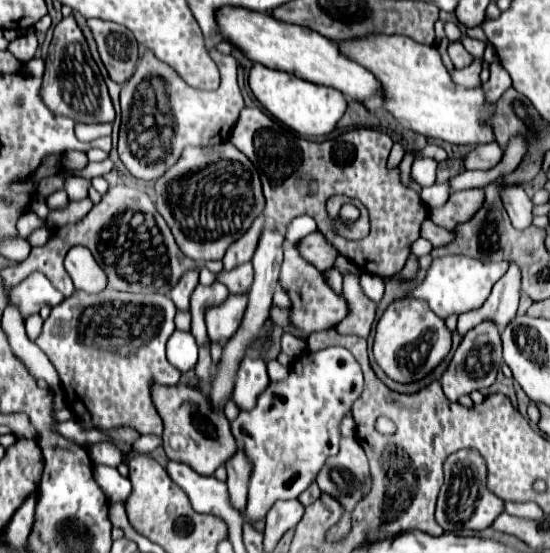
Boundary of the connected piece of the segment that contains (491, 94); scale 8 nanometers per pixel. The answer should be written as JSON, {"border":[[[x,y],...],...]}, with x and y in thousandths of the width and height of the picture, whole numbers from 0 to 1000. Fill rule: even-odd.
{"border":[[[893,114],[889,125],[893,125],[893,139],[885,150],[878,150],[878,165],[882,165],[882,175],[893,186],[900,186],[929,157],[929,143],[925,143],[925,132],[911,121],[911,114]]]}

